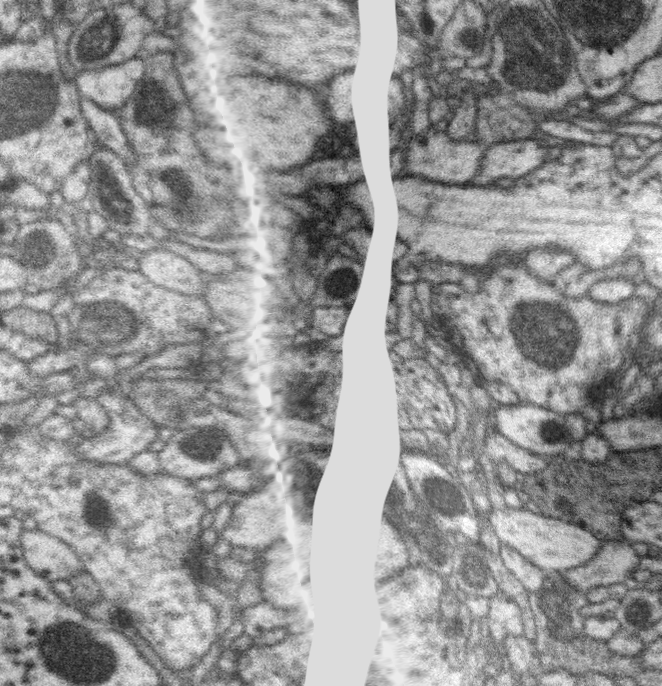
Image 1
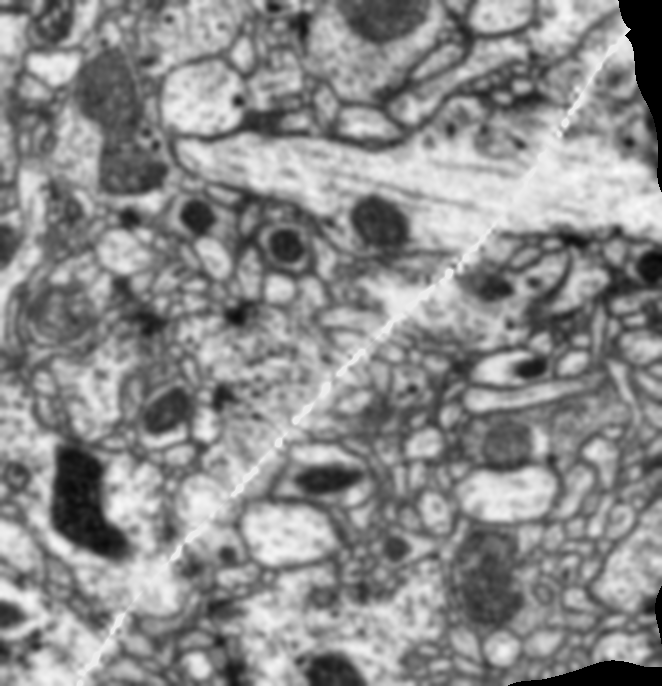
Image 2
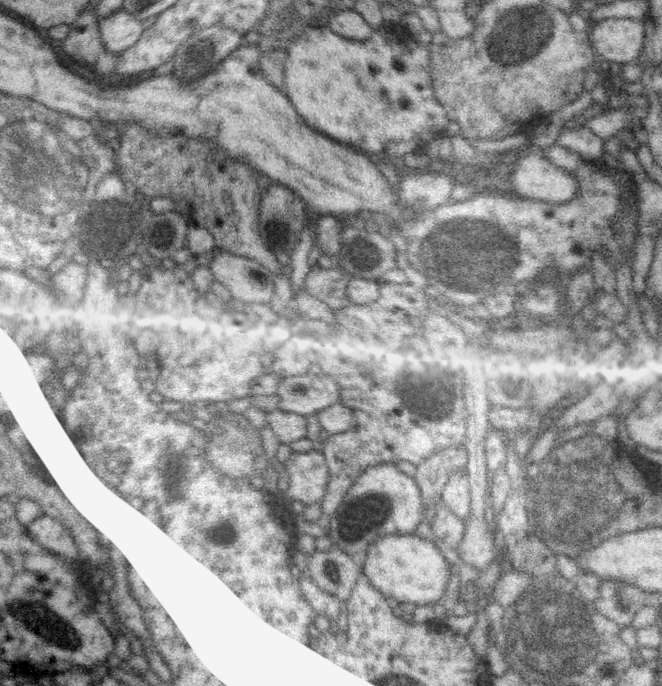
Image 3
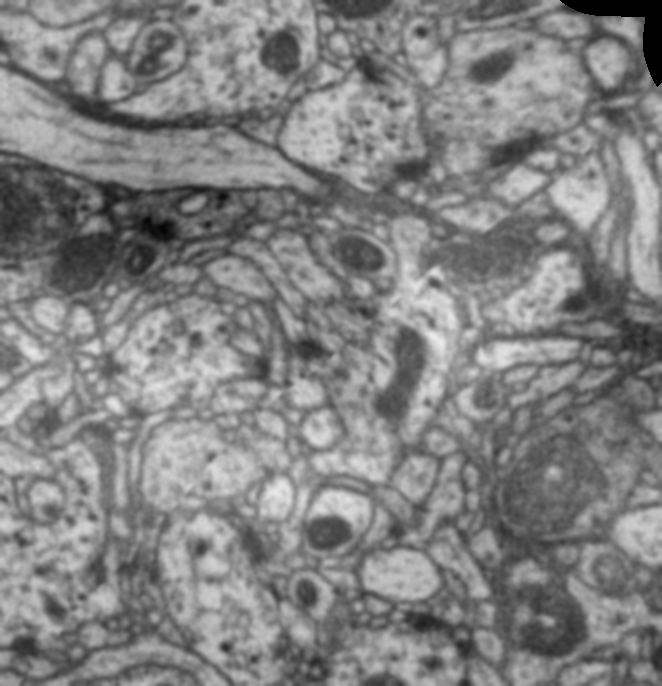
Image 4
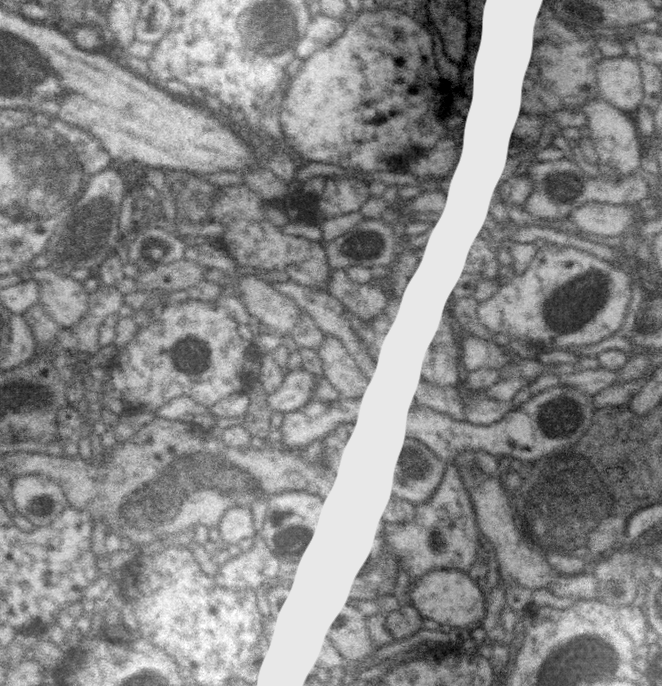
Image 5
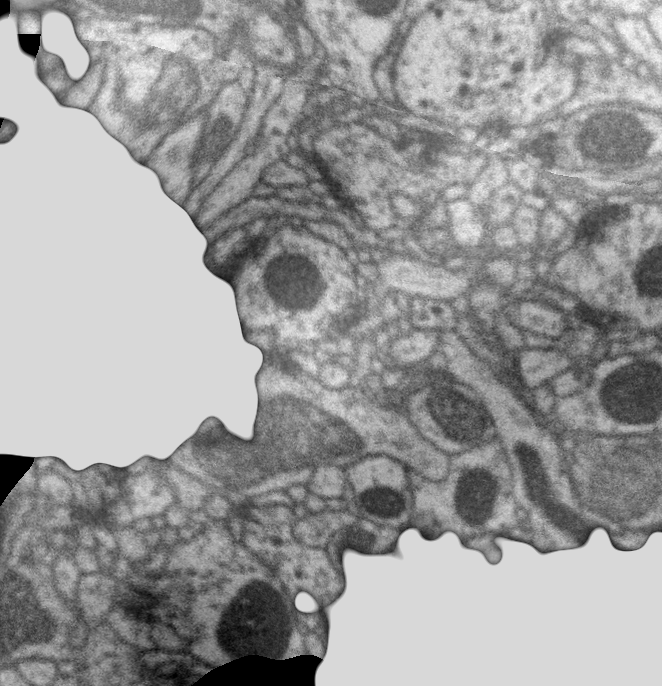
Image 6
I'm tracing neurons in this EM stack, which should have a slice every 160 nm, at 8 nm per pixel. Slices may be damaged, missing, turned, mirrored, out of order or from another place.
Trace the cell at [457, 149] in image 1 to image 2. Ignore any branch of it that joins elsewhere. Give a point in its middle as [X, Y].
[354, 123]

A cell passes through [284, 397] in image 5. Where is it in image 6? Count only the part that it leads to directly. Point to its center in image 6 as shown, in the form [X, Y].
[406, 349]

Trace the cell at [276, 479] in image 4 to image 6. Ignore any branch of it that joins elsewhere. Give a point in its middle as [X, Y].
[328, 483]

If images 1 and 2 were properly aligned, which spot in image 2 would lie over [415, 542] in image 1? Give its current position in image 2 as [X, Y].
[316, 522]

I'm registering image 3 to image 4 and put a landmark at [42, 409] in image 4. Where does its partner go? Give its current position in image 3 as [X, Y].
[82, 400]

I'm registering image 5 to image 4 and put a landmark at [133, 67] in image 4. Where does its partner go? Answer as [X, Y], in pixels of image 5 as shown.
[135, 24]

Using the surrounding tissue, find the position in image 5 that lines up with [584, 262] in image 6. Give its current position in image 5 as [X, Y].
[494, 301]

